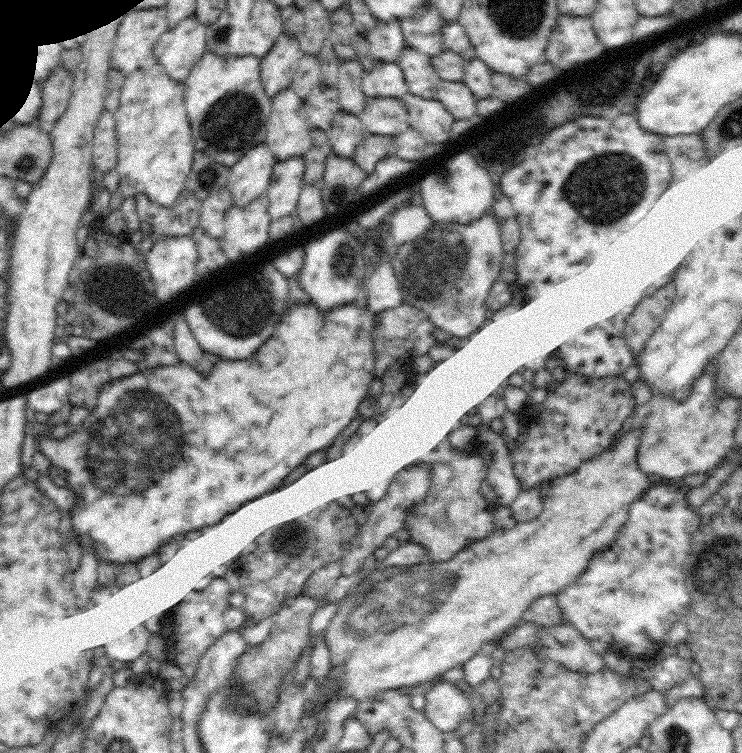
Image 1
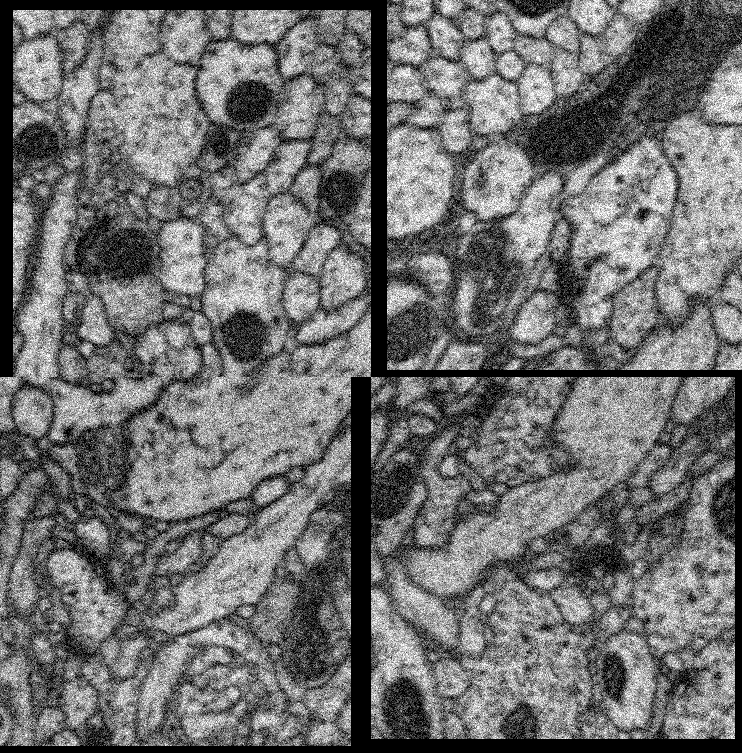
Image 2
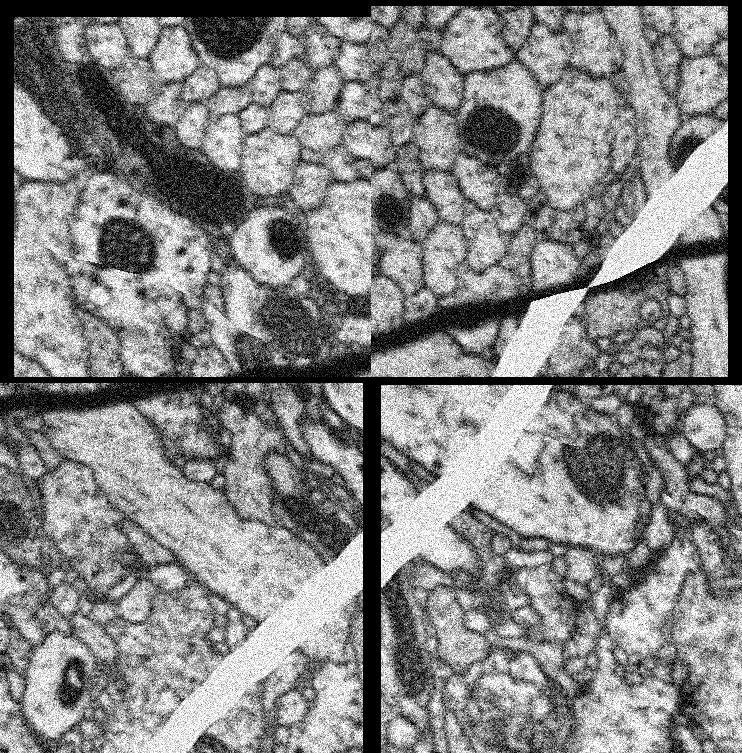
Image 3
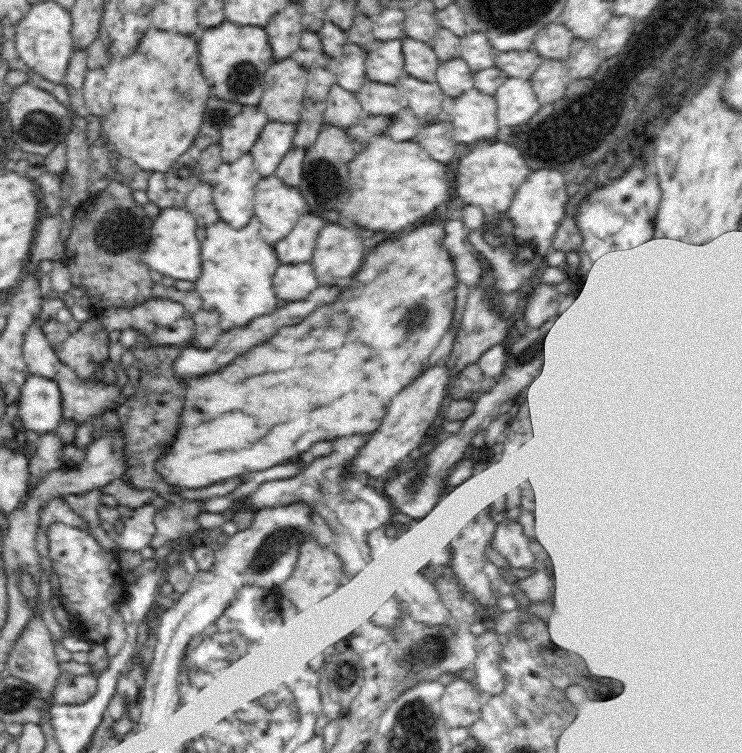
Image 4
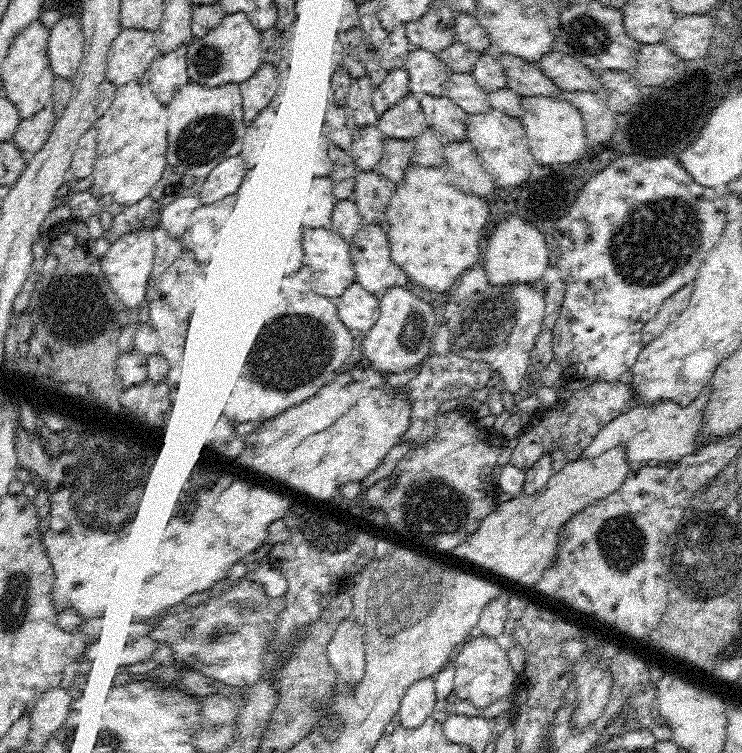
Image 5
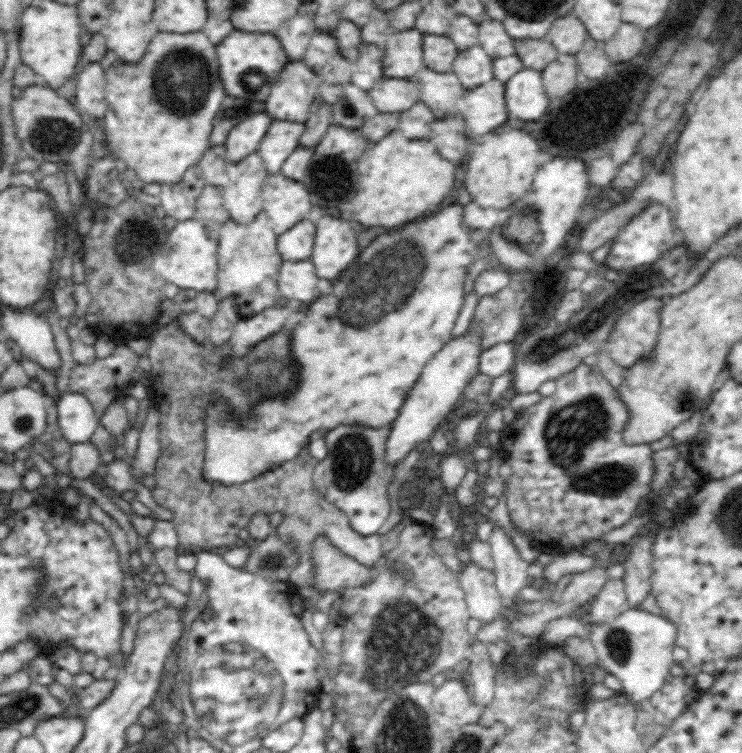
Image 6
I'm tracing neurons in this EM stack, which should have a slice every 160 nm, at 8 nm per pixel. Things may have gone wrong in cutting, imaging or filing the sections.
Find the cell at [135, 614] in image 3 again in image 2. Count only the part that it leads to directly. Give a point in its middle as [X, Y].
[574, 605]

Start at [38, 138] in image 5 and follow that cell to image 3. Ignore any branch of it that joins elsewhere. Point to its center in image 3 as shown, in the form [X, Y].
[667, 60]

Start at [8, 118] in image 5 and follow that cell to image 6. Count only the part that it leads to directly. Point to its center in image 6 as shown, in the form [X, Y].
[50, 40]

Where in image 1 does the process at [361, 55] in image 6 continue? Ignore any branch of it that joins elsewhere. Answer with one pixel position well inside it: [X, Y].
[349, 92]

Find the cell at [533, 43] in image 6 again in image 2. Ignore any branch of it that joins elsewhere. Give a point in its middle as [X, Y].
[542, 52]

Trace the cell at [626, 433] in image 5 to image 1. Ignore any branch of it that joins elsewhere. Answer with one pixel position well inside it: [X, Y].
[675, 440]

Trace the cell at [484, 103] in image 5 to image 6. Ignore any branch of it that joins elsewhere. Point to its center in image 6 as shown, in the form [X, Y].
[474, 67]

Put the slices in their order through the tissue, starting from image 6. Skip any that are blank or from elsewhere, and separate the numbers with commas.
6, 4, 2, 3, 1, 5

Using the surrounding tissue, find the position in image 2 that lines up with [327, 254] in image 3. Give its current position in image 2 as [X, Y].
[436, 205]

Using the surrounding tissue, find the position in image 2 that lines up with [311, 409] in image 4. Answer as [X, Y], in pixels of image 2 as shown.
[269, 426]

